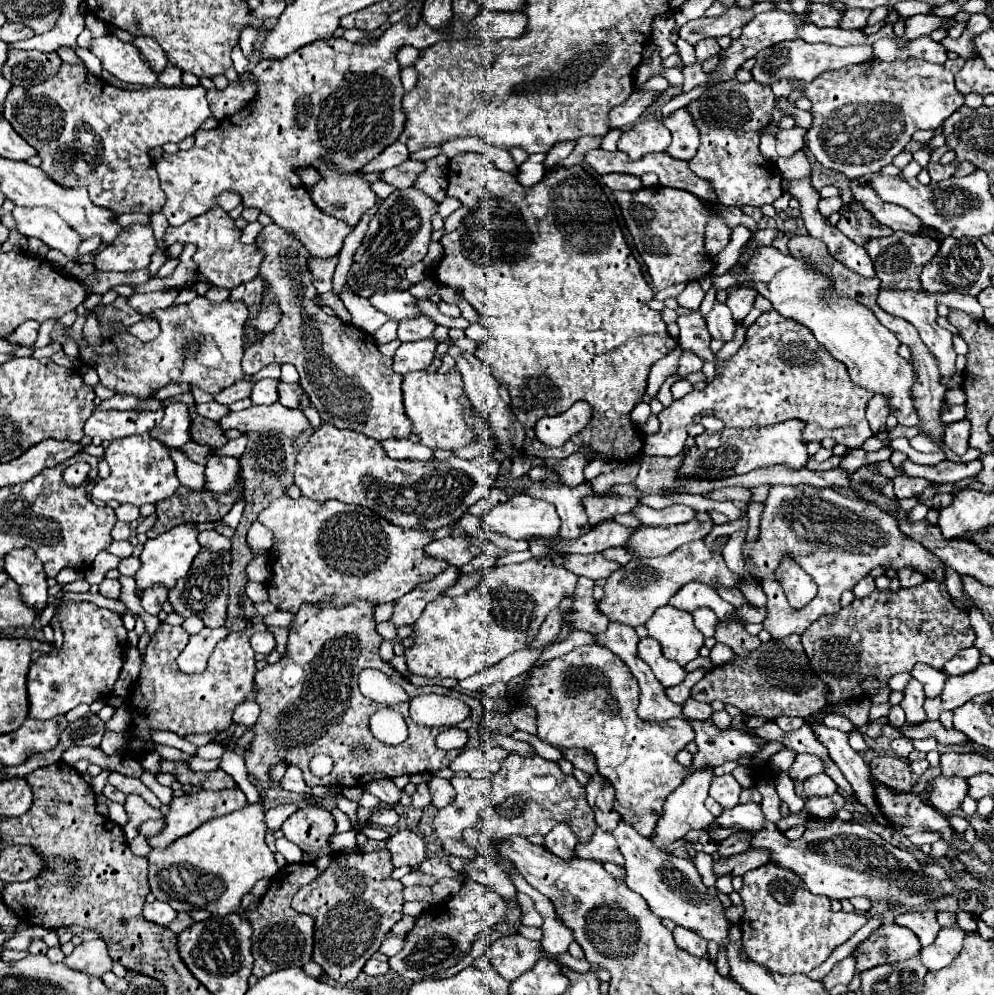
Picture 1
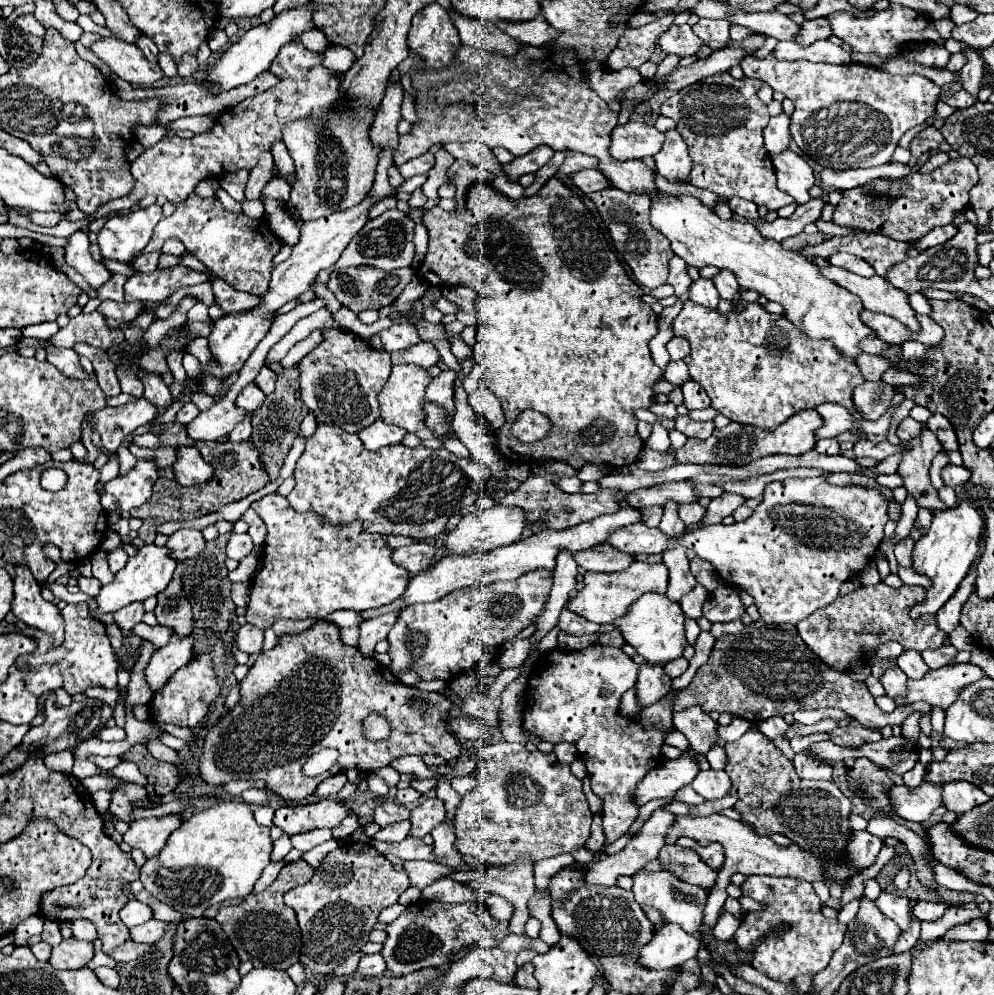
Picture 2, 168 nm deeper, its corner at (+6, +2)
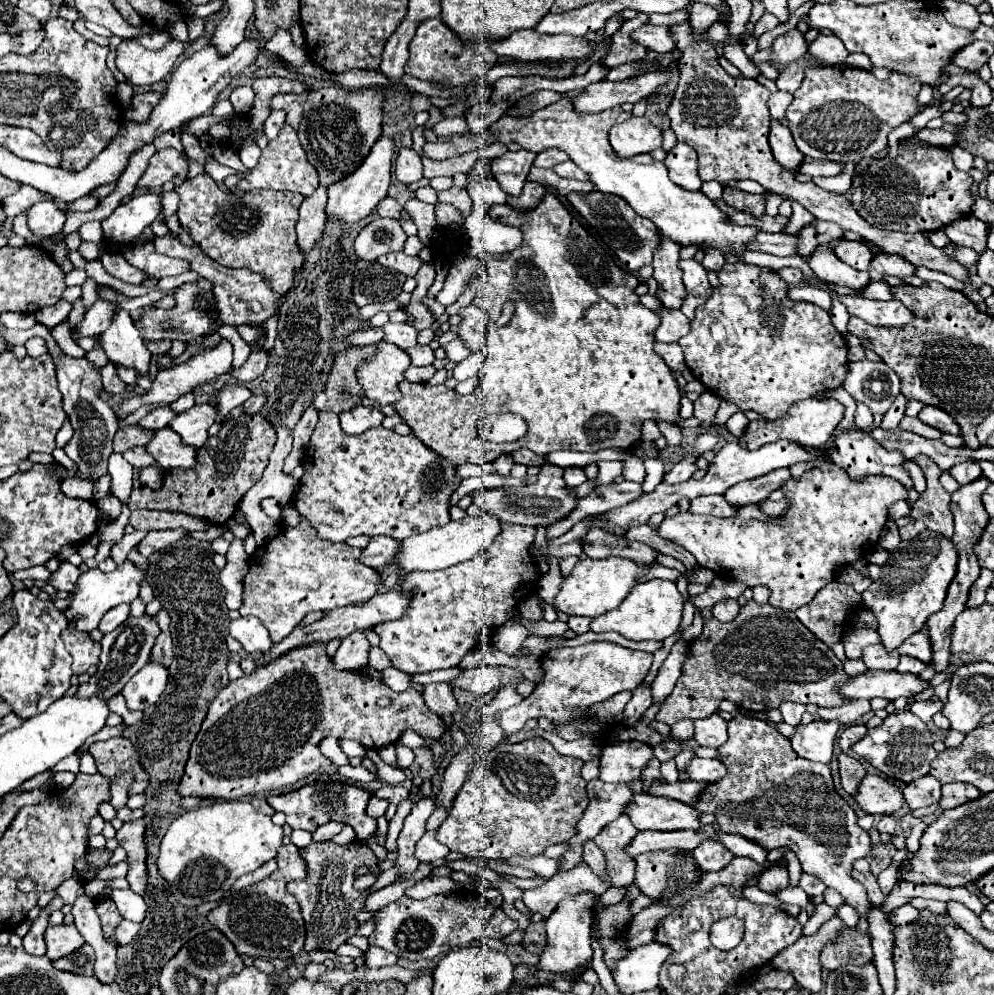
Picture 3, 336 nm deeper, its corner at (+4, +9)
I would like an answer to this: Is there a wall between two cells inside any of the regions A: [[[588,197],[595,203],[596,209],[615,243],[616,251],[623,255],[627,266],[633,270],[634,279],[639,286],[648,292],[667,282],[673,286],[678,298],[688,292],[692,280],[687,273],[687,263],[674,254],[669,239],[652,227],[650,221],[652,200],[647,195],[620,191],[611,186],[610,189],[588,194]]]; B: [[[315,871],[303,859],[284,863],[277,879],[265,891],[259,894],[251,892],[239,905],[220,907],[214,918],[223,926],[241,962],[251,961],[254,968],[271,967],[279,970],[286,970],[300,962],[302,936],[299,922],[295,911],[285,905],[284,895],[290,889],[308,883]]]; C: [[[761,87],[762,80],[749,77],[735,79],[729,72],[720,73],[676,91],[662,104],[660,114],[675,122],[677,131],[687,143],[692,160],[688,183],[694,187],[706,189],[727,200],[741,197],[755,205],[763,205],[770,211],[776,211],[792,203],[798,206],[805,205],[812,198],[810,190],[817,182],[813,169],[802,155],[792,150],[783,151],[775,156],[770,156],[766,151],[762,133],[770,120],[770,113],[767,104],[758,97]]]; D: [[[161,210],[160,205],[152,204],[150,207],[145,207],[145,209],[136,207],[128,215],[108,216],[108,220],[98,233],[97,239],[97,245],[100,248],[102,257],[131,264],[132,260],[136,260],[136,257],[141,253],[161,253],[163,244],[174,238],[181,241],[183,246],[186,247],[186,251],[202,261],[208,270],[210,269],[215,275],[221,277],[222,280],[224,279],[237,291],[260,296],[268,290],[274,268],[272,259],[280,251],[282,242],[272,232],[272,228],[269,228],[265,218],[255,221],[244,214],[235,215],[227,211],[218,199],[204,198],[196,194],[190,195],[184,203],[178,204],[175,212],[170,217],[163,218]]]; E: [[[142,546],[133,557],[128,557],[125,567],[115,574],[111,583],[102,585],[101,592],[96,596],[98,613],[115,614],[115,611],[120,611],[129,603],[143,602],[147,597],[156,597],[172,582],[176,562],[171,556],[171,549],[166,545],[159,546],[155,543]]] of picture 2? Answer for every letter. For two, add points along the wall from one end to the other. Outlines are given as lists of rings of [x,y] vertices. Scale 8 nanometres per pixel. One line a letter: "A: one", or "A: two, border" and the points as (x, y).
A: two, border (674, 254), (668, 260), (669, 271), (666, 278), (667, 281)
B: one
C: two, border (772, 156), (771, 162), (776, 186), (788, 194), (794, 202)
D: two, border (162, 217), (156, 223), (152, 235), (141, 252)
E: one

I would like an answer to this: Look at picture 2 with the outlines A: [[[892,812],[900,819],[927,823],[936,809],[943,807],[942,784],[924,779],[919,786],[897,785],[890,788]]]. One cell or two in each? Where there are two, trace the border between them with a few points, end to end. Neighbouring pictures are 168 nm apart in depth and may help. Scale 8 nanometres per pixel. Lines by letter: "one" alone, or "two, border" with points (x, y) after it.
A: one

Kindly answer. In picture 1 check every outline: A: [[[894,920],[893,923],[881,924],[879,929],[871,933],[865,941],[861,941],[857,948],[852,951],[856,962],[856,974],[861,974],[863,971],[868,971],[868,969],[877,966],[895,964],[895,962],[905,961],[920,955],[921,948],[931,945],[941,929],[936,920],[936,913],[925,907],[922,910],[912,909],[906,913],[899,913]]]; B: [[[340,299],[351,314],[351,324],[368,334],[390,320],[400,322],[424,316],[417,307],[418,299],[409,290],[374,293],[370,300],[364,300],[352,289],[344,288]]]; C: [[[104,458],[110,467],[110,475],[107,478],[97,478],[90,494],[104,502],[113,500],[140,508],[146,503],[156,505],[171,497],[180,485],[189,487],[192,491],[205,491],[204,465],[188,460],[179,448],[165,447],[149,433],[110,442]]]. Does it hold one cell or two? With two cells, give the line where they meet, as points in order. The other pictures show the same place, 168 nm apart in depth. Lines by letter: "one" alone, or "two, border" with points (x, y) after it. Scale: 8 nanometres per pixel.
A: two, border (893, 922), (908, 928), (918, 938), (921, 947)
B: two, border (370, 300), (378, 310), (390, 319)
C: two, border (168, 448), (169, 456), (174, 463), (175, 474), (180, 484)

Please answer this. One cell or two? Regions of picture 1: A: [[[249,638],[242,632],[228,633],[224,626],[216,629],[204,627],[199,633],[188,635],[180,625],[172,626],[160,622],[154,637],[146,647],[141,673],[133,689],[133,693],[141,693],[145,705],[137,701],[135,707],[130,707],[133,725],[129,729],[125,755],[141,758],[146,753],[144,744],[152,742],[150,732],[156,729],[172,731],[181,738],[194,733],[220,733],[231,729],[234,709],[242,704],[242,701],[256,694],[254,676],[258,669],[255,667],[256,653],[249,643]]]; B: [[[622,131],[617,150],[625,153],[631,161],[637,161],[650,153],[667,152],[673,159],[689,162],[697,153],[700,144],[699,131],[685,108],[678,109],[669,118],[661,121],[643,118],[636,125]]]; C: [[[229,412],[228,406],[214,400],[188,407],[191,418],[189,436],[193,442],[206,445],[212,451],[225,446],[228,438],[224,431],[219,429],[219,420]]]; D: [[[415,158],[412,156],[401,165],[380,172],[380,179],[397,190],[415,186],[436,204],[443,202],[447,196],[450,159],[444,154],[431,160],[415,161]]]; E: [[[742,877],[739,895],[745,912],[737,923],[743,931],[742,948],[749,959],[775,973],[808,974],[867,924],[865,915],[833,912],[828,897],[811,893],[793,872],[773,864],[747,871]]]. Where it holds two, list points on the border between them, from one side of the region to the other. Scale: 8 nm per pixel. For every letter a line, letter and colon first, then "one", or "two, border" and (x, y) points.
A: two, border (228, 633), (211, 651), (205, 668), (196, 673), (182, 672), (175, 663), (190, 635)
B: two, border (662, 119), (671, 138), (666, 151)
C: two, border (196, 406), (195, 410), (201, 416), (218, 422)
D: two, border (426, 159), (425, 167), (415, 179), (414, 185)
E: one

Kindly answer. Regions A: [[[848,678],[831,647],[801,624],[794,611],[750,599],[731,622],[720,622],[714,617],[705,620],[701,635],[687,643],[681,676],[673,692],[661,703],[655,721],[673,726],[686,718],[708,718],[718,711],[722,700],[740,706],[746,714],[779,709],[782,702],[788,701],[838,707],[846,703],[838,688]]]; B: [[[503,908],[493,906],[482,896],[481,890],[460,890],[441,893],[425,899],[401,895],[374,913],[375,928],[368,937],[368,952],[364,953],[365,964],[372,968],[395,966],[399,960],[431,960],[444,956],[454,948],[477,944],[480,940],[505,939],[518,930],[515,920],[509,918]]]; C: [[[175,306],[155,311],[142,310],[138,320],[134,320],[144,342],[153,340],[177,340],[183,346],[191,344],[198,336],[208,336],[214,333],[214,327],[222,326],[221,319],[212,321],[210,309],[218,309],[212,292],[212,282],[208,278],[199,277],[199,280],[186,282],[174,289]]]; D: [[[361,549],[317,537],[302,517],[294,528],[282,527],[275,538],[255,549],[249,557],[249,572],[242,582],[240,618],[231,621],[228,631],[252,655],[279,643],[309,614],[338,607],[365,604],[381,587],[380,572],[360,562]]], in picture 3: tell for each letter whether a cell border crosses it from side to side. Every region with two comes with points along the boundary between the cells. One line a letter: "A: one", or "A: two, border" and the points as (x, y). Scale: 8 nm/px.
A: one
B: two, border (368, 947), (373, 945), (382, 947), (399, 959)
C: one
D: two, border (241, 616), (253, 614), (264, 626), (272, 642)

